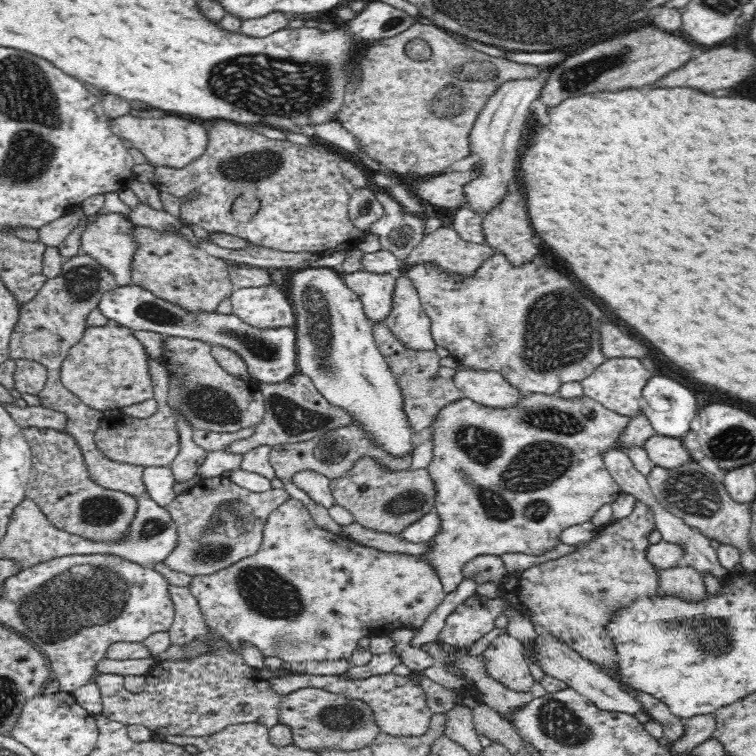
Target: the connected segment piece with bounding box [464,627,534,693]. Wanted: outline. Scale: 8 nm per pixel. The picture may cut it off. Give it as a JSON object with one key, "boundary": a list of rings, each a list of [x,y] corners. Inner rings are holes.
{"boundary":[[[496,627],[474,640],[464,652],[470,656],[481,655],[487,675],[500,684],[520,693],[531,693],[534,679],[528,669],[522,643],[504,630]]]}

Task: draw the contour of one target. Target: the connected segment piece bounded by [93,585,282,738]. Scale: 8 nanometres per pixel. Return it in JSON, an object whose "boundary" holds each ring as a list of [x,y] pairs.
{"boundary":[[[170,586],[170,597],[174,599],[174,622],[169,630],[171,646],[186,646],[190,642],[201,642],[207,649],[193,657],[183,659],[160,659],[157,660],[147,673],[144,690],[138,693],[123,691],[123,678],[112,673],[97,673],[93,682],[98,686],[101,693],[102,710],[101,715],[112,721],[121,722],[123,725],[132,726],[140,724],[151,729],[153,734],[164,736],[196,736],[202,738],[212,734],[218,734],[220,730],[228,726],[250,724],[250,722],[261,724],[268,729],[279,723],[279,710],[281,697],[272,688],[267,679],[260,676],[258,668],[244,663],[238,647],[234,647],[224,637],[216,635],[208,625],[206,617],[198,605],[198,599],[194,597],[189,588],[182,586]]]}

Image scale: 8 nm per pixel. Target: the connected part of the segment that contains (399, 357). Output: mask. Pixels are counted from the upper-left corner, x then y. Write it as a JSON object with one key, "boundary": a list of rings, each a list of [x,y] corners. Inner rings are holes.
{"boundary":[[[384,322],[373,325],[374,340],[388,365],[396,375],[396,381],[404,393],[404,408],[408,415],[412,429],[421,436],[424,430],[432,424],[434,415],[442,407],[453,400],[464,397],[464,393],[452,383],[452,379],[441,377],[438,374],[441,357],[435,350],[420,350],[408,347],[400,339],[396,339]]]}

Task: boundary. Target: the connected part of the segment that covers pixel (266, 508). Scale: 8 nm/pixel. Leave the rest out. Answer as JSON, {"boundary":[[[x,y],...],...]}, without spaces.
{"boundary":[[[220,476],[206,478],[188,494],[177,495],[166,508],[176,525],[178,544],[163,563],[188,576],[208,576],[258,553],[269,514],[291,496],[285,488],[252,493]]]}

